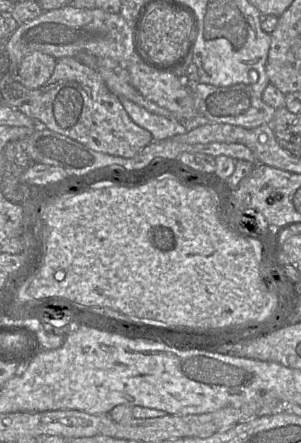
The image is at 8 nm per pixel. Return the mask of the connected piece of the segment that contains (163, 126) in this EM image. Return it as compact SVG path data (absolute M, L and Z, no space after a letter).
M120 98L120 103L131 120L149 131L154 141L162 141L187 132L187 125L181 121L172 121L164 116L153 114L125 98Z

